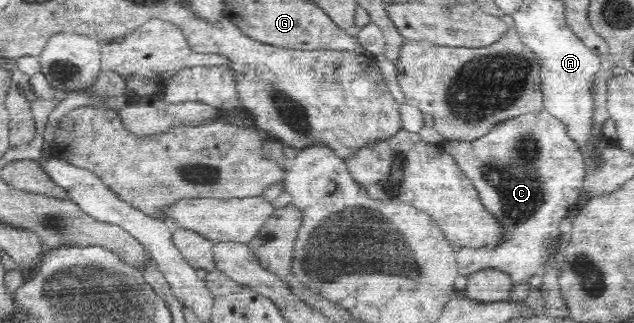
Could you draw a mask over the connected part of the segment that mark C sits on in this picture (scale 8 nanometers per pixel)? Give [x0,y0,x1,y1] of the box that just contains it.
[441,112,584,286]

